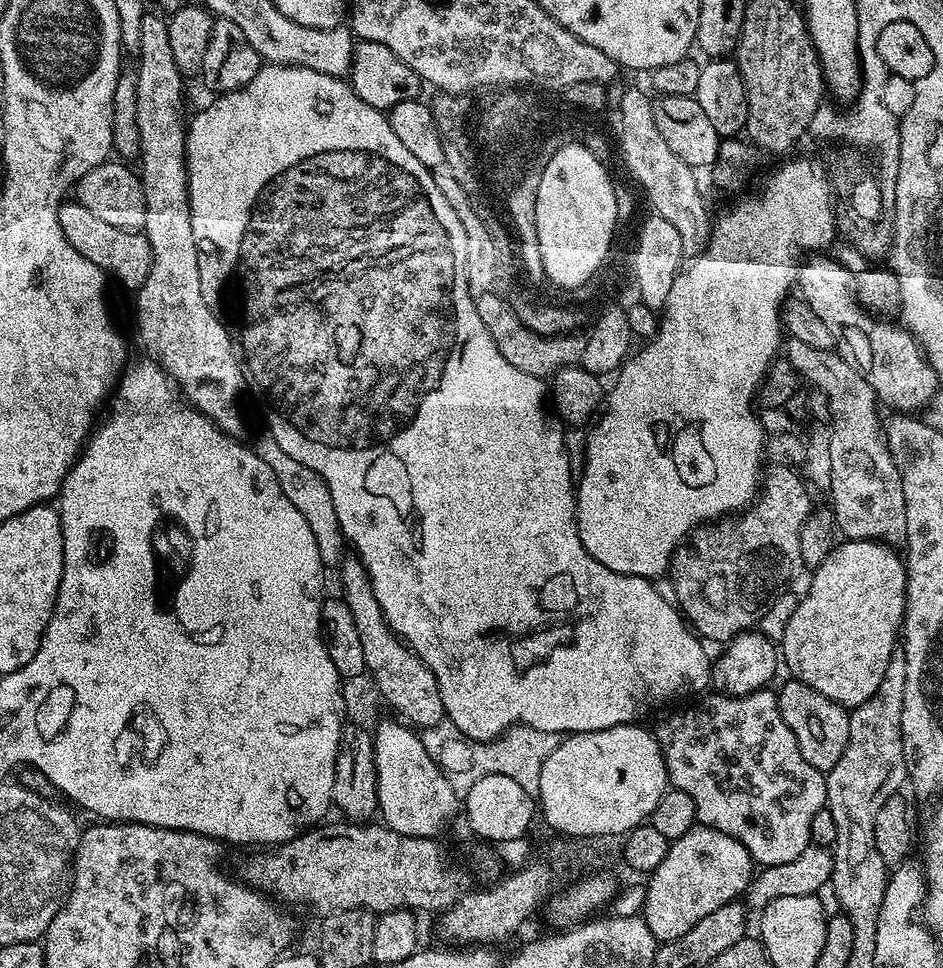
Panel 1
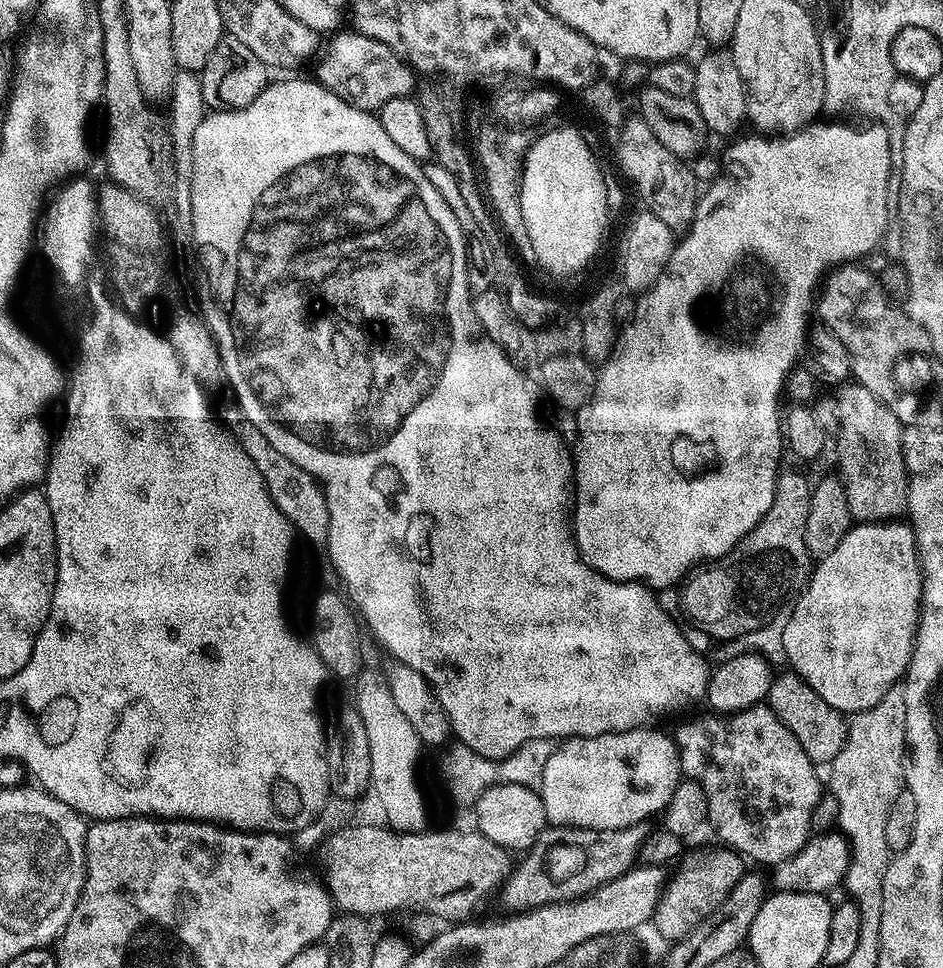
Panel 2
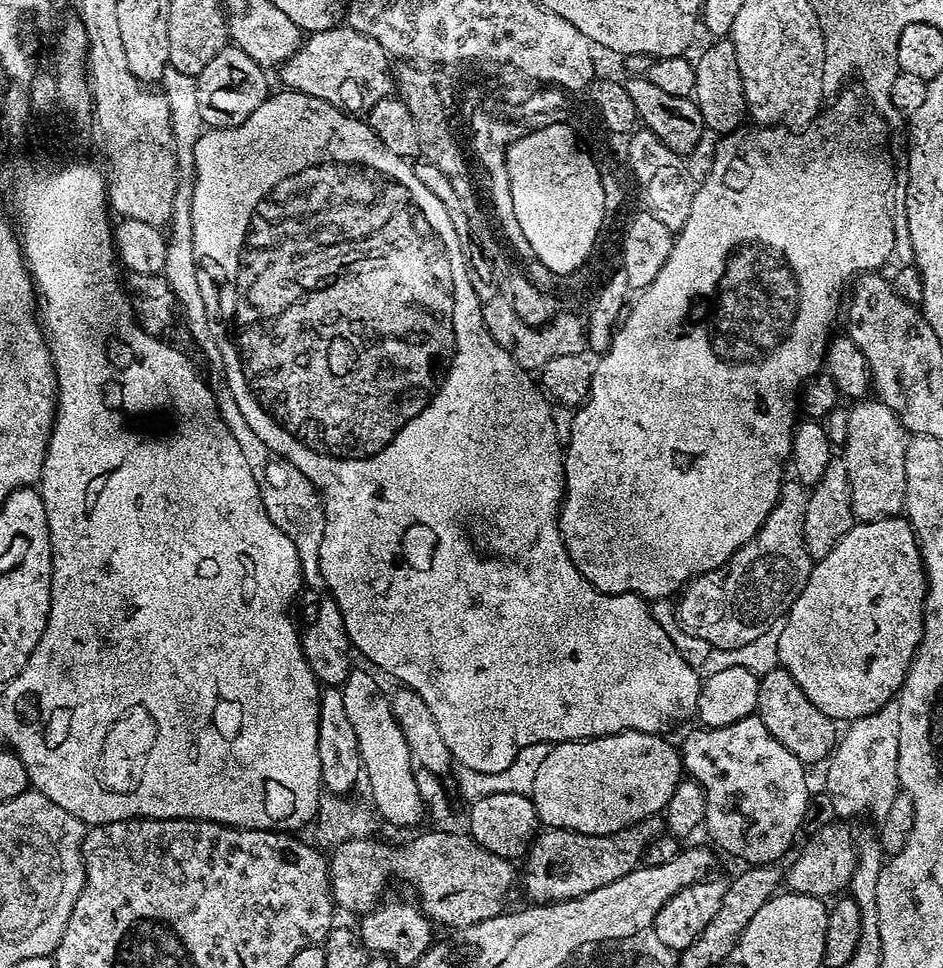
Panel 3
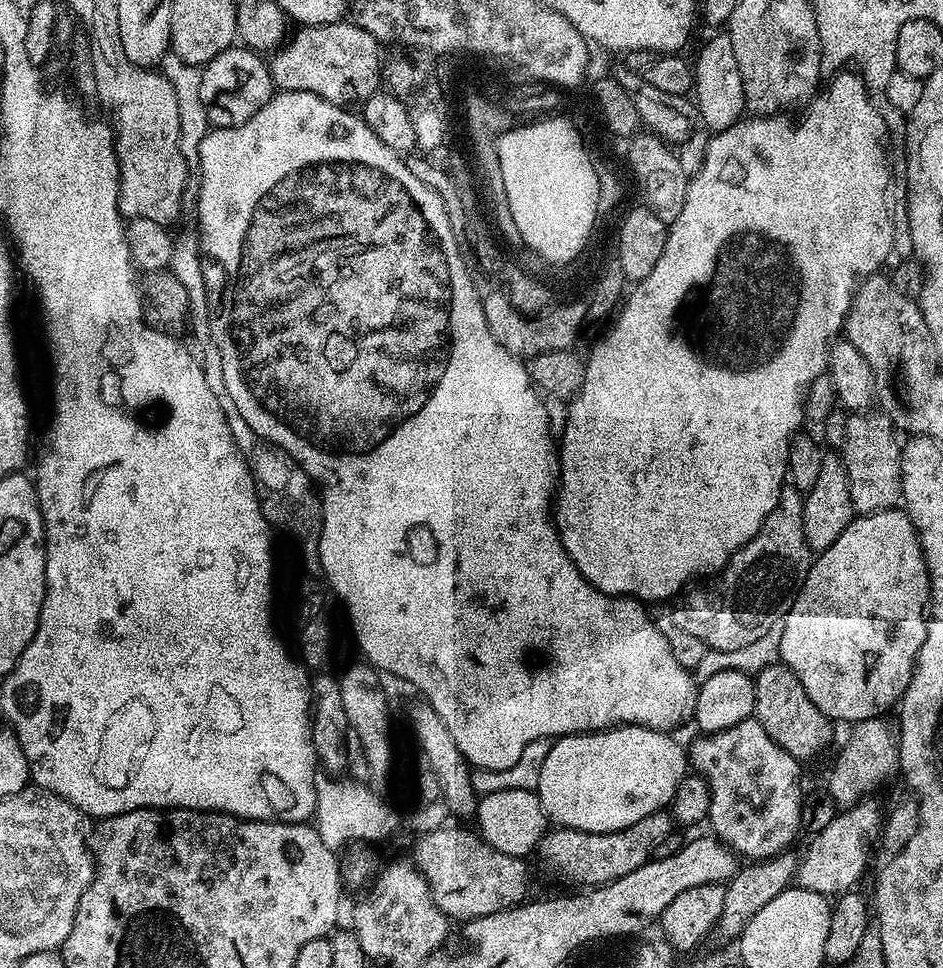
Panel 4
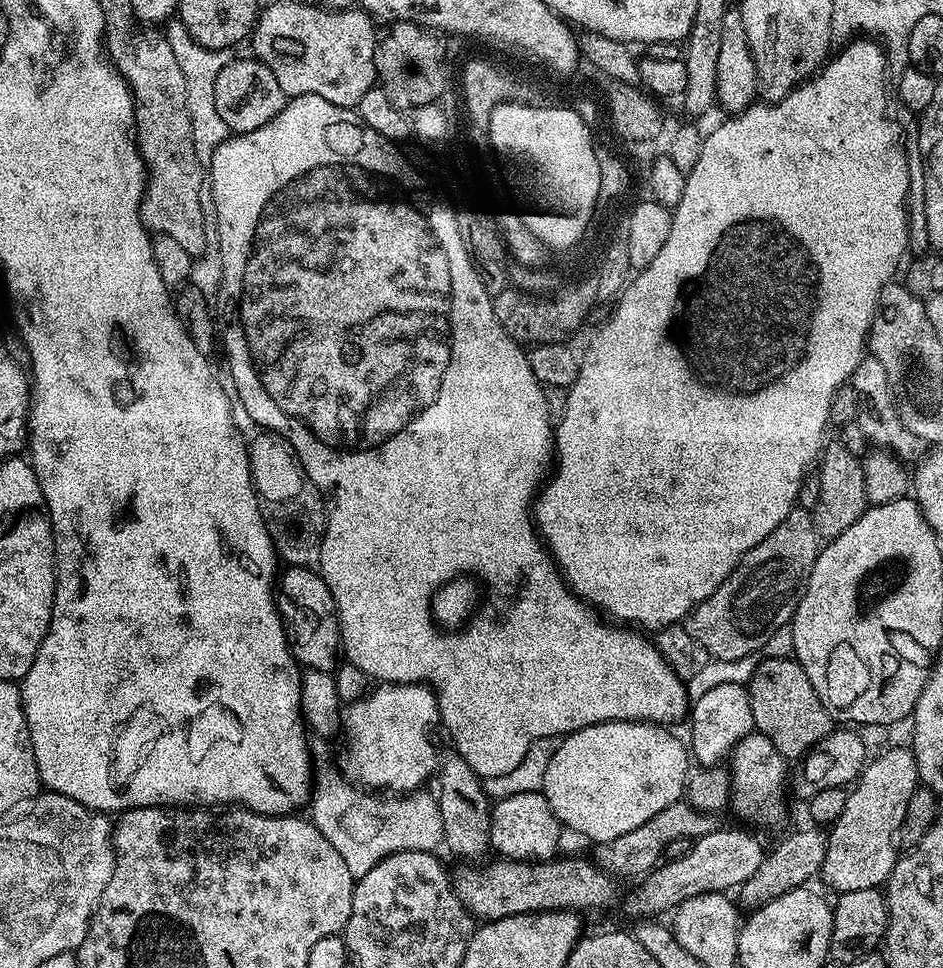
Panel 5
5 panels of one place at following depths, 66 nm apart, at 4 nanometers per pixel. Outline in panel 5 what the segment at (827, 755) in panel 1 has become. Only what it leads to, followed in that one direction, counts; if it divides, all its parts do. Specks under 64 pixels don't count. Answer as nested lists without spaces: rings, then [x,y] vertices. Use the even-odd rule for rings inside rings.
[[[794,658],[763,660],[756,665],[746,685],[752,706],[752,723],[785,758],[803,757],[813,751],[834,730],[834,717],[820,701],[806,670]]]

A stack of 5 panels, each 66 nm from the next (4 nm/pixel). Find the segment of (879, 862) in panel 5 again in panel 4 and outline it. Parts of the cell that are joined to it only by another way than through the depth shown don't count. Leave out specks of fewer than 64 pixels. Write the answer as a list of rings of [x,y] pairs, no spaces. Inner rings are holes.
[[[872,798],[858,800],[837,811],[834,822],[830,822],[826,830],[811,837],[812,845],[809,846],[808,853],[802,856],[795,883],[806,890],[817,892],[819,896],[829,898],[853,891],[868,868],[868,855],[871,854],[872,847],[877,847],[885,817],[885,813],[880,813],[879,806]]]

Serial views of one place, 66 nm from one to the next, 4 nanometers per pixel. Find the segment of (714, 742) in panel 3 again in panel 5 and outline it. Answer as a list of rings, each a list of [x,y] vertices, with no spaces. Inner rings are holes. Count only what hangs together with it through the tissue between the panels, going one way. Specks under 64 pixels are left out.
[[[753,730],[752,733],[749,734],[749,736],[747,736],[746,738],[742,738],[739,742],[736,743],[735,748],[733,748],[730,753],[730,761],[731,760],[732,764],[730,763],[730,771],[732,773],[732,778],[734,781],[732,785],[732,799],[730,801],[731,811],[734,810],[737,812],[738,815],[741,816],[742,819],[749,820],[749,822],[752,824],[757,824],[757,826],[752,825],[755,826],[757,829],[778,827],[779,824],[782,823],[783,820],[786,819],[788,816],[788,804],[786,801],[784,801],[784,788],[786,792],[786,785],[789,783],[790,780],[790,768],[788,772],[789,761],[782,755],[780,751],[778,751],[778,749],[776,749],[776,747],[774,746],[774,742],[770,742],[770,738],[766,738],[762,735],[762,733],[755,730]]]

